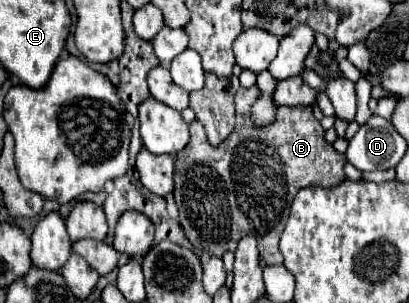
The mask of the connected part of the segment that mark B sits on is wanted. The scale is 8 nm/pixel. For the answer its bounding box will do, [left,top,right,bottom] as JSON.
[174,84,346,264]

